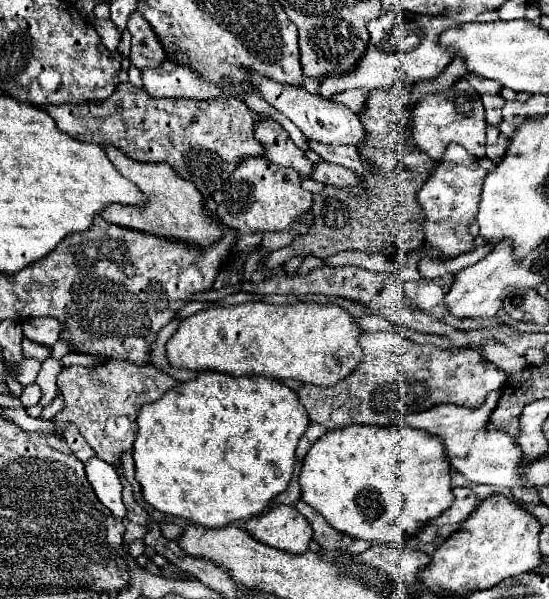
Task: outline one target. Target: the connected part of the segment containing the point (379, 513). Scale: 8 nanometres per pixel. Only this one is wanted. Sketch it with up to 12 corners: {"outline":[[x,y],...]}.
{"outline":[[348,425],[306,453],[302,501],[398,544],[454,501],[444,445]]}

